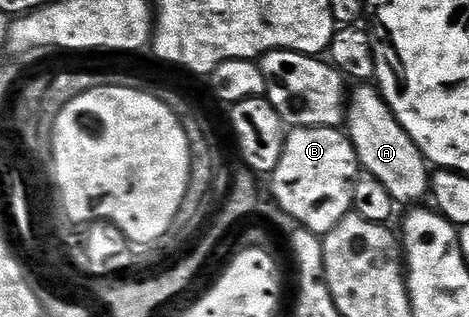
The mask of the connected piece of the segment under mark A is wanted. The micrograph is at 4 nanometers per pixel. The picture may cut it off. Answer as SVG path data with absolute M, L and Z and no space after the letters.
M358 85L349 92L344 130L350 136L350 144L358 158L361 170L376 177L388 193L392 193L395 204L418 205L427 198L430 190L431 168L422 150L408 137L408 133L396 121L392 109L384 101L382 92L374 85Z

